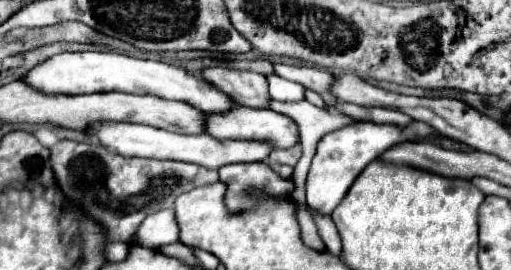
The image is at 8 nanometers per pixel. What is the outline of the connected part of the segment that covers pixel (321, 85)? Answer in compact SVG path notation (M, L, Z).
M274 63L274 73L304 85L306 89L316 91L318 95L322 95L322 99L326 103L334 103L336 97L328 91L330 89L330 81L332 81L332 73L320 67L306 67L306 65L284 65L284 63Z

